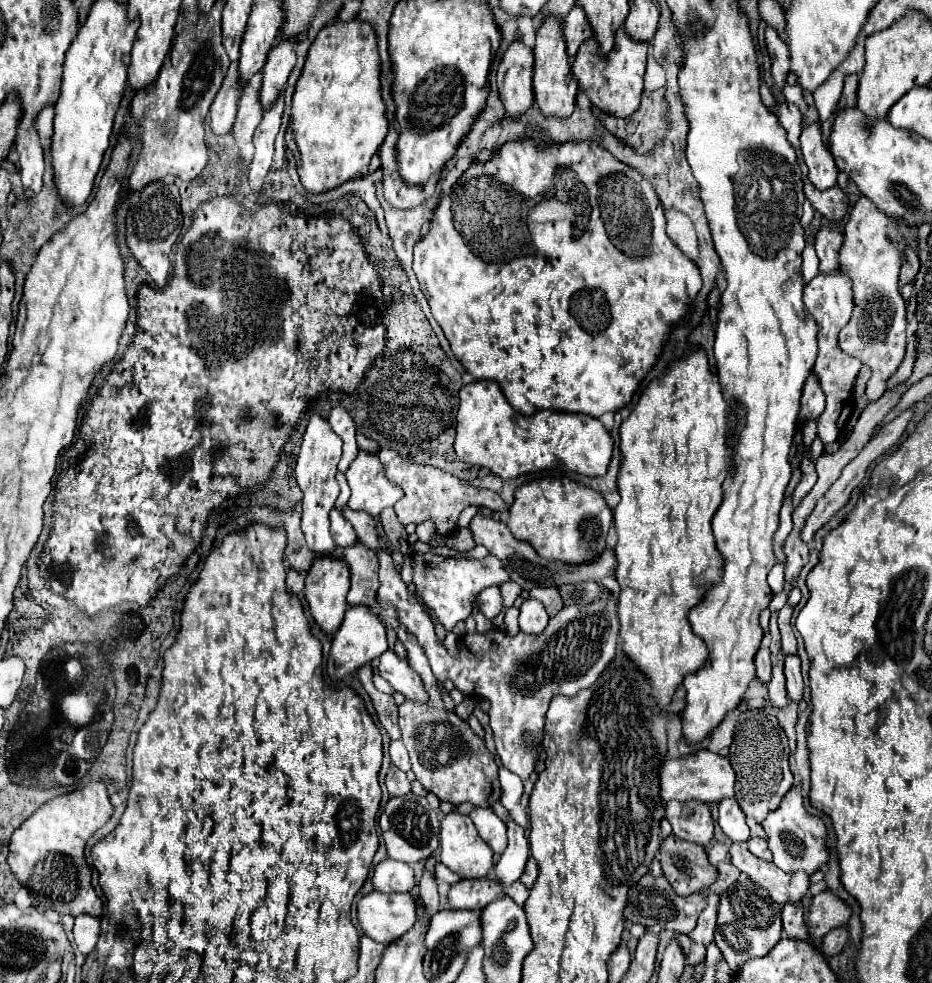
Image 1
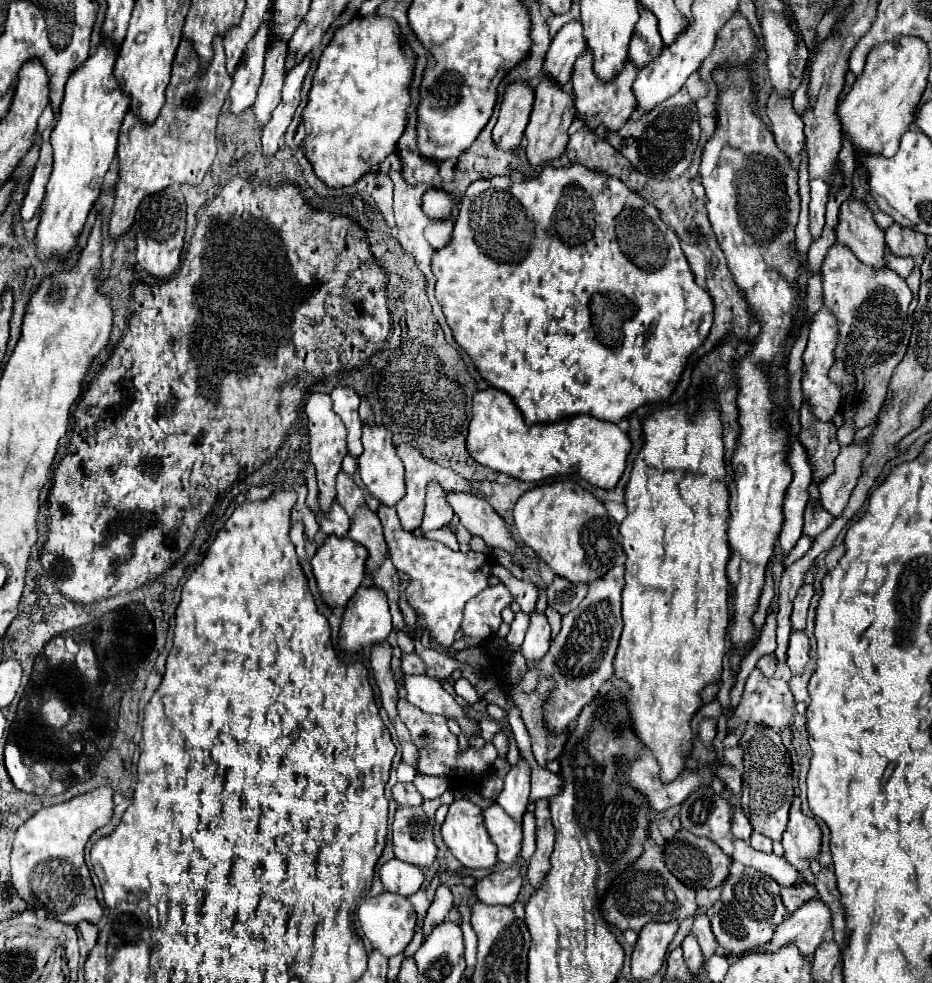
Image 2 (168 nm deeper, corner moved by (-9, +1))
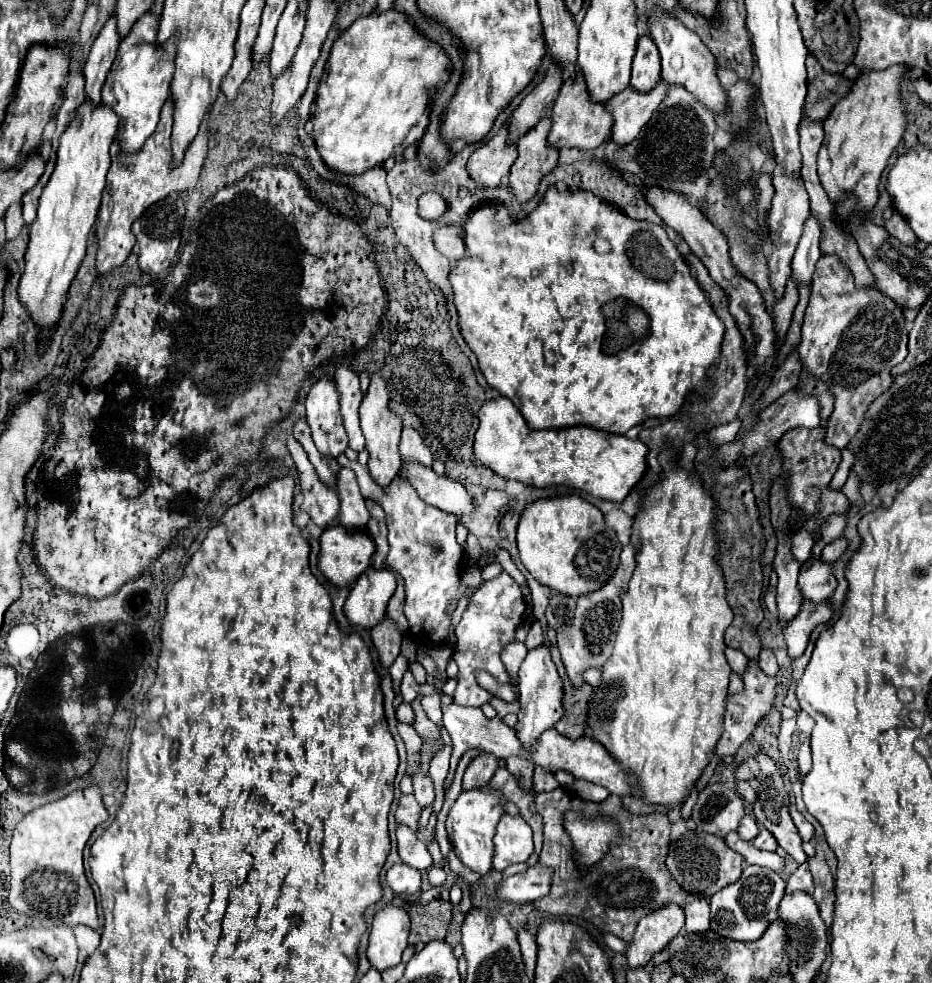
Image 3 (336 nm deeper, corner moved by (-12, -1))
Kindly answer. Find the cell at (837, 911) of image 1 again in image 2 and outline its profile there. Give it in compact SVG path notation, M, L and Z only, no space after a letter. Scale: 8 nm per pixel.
M820 900L806 902L790 914L774 932L772 940L752 952L778 952L782 946L796 946L806 960L814 958L826 928L830 926L830 910Z

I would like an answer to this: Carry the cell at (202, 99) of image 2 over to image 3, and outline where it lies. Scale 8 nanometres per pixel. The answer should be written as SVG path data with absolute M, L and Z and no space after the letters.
M169 98L161 110L161 120L157 130L147 138L139 152L127 154L119 148L119 140L111 146L111 170L107 174L107 186L103 192L103 202L99 208L99 224L97 224L97 238L99 238L99 252L97 252L97 272L105 274L111 268L123 264L135 246L135 236L131 232L131 224L135 218L143 214L153 202L169 196L171 192L191 190L201 174L203 162L207 158L207 142L209 142L209 114L205 116L199 134L185 150L185 158L179 166L173 166L173 152L171 152L171 126L173 126L173 98Z

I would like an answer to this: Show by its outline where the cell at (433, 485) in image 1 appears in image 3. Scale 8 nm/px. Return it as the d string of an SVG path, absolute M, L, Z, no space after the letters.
M407 426L403 428L399 450L401 450L403 462L419 462L423 466L433 464L433 454L429 452L429 448L423 444L421 436L413 428L407 428Z

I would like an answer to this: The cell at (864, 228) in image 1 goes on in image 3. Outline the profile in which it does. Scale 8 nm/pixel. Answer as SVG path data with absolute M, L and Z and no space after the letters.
M835 254L821 256L813 272L811 286L813 286L811 300L805 310L803 332L801 332L801 342L797 350L801 354L805 368L811 374L825 380L835 396L835 410L827 424L827 442L841 450L859 432L861 424L865 422L863 418L871 402L875 402L879 394L883 394L891 386L893 382L891 368L903 362L907 356L905 316L903 316L903 308L893 298L889 298L885 292L877 290L875 286L857 288L855 278L851 276L851 270Z

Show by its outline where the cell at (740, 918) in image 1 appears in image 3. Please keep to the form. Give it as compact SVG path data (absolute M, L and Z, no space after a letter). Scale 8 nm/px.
M745 866L737 882L727 884L711 896L711 930L731 940L755 942L773 922L779 920L779 902L783 894L785 880L781 874L763 866Z

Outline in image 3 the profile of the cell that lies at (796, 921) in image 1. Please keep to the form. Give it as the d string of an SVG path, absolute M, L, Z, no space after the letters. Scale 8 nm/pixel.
M801 864L797 868L797 872L787 880L787 890L785 892L797 892L797 890L803 890L807 894L811 894L815 888L813 884L813 878L811 878L811 872L807 868L807 864Z

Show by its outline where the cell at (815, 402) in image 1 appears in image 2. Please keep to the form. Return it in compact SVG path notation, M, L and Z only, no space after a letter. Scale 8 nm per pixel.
M804 402L800 408L800 434L798 440L808 452L812 466L812 482L822 482L834 472L834 458L840 452L836 442L836 426L832 422L820 422L810 414L810 406Z

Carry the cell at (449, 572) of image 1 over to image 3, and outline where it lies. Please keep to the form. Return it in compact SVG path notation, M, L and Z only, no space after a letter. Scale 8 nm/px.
M339 456L337 462L355 472L363 498L377 502L385 510L391 546L387 566L401 574L405 582L403 608L411 624L411 632L421 644L427 644L429 648L443 646L451 630L451 616L447 614L447 608L451 604L457 604L469 592L469 588L461 584L461 574L465 570L465 552L455 538L457 518L439 508L427 506L419 498L417 490L399 476L395 478L395 482L391 482L391 486L387 486L387 490L379 490L379 486L375 486L375 482L371 480L367 466L361 466L357 460L349 462L345 456Z

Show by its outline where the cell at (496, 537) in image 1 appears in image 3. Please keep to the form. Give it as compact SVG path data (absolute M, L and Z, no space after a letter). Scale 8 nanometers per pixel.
M407 466L407 470L411 470L409 482L415 486L419 498L423 498L427 504L453 516L475 512L471 494L459 482L447 476L437 476L431 468L425 466Z

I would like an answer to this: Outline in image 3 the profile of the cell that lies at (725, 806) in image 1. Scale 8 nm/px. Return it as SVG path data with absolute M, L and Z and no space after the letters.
M743 816L737 832L743 840L753 840L759 834L759 828L757 828L757 822L753 820L753 816Z

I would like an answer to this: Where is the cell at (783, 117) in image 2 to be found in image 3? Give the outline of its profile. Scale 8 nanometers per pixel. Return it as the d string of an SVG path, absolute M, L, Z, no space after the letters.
M779 162L775 164L775 170L773 170L773 186L775 186L775 198L773 198L773 208L769 212L773 254L767 264L771 270L771 286L777 292L777 298L781 298L785 292L785 282L791 274L791 258L793 258L797 242L803 234L803 222L807 220L811 210L809 210L809 194L803 186L803 180L797 174L787 174L783 170L783 166L779 166Z

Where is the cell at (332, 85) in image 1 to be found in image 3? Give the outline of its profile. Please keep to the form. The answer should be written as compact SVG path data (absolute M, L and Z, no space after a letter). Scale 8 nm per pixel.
M389 10L385 14L369 14L365 18L355 20L333 42L331 56L327 60L327 66L317 88L313 138L323 162L341 174L357 176L381 164L389 156L395 158L401 156L407 146L419 142L427 128L429 84L431 88L435 88L437 84L447 82L447 78L449 78L447 54L443 54L443 50L439 50L435 42L421 36L405 14Z

